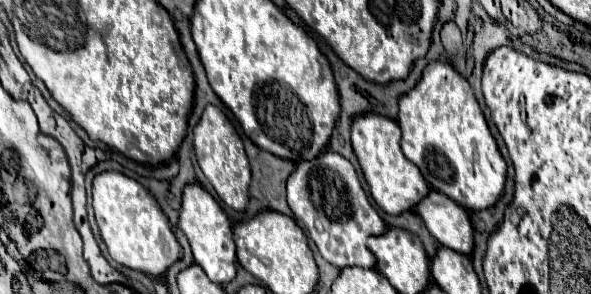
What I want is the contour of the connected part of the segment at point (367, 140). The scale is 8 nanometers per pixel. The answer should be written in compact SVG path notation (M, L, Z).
M367 113L355 117L351 125L351 143L353 151L359 159L359 165L363 169L365 181L369 185L371 197L375 203L389 215L399 215L403 211L415 209L415 205L429 193L429 187L421 175L421 171L405 159L399 147L401 141L401 129L393 119L387 119L377 113Z

